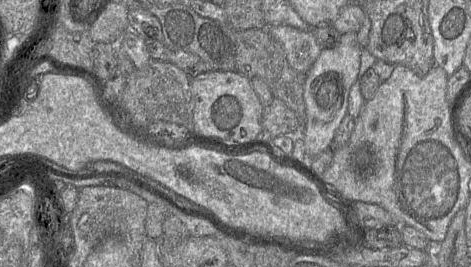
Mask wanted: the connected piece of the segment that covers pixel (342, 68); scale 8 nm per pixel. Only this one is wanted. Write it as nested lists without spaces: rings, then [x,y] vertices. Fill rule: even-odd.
[[[357,32],[345,33],[334,47],[321,49],[307,71],[303,92],[306,110],[303,141],[307,156],[318,155],[333,142],[336,130],[347,114],[349,90],[359,79],[362,49],[357,41]]]

